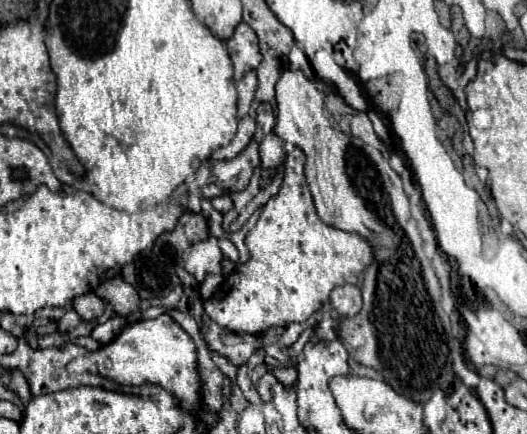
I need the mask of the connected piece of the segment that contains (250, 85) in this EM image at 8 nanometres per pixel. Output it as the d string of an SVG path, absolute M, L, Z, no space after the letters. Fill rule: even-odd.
M248 72L238 84L236 84L236 90L238 90L238 118L246 116L248 114L248 108L250 108L250 102L254 100L254 92L256 92L256 72Z

